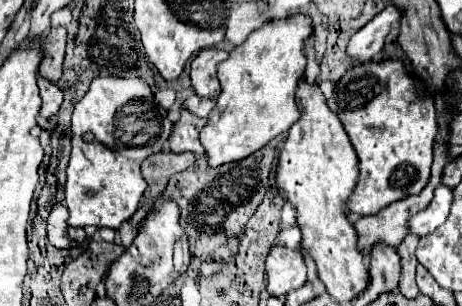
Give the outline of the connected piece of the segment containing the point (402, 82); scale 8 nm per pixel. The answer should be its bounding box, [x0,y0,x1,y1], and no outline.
[327,60,437,216]

